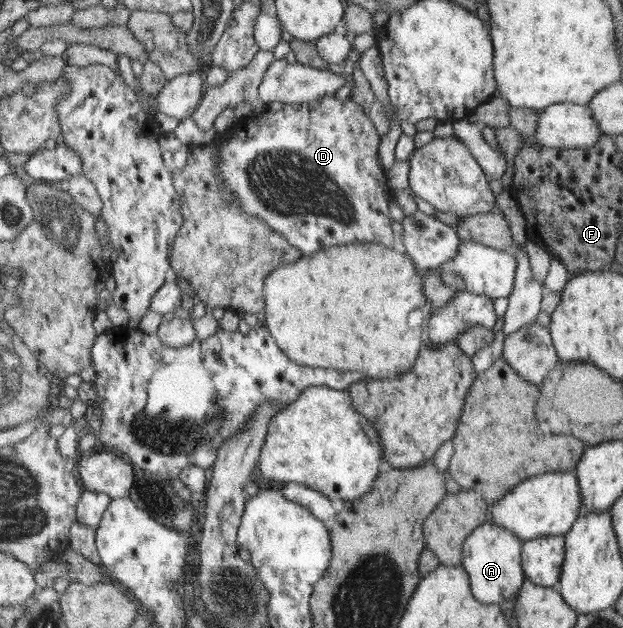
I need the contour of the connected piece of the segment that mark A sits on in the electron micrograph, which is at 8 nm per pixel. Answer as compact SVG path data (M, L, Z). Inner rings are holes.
M490 519L473 531L472 536L465 541L461 555L464 557L462 565L469 572L472 593L477 601L489 605L503 605L513 599L517 601L527 579L522 559L523 549L524 541L513 531L491 523Z

